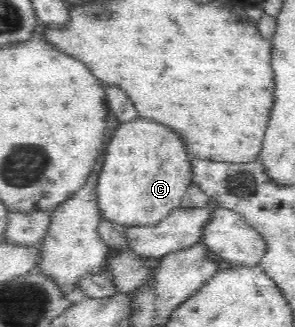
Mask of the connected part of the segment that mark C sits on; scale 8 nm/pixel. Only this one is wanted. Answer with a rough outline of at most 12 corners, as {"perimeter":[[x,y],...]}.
{"perimeter":[[136,117],[112,135],[98,207],[157,224],[193,184],[184,141]]}

